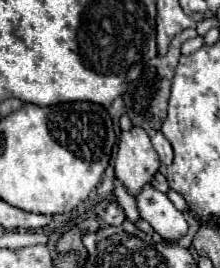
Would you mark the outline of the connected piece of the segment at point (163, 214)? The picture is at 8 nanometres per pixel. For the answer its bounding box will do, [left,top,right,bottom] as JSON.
[136,185,188,241]

